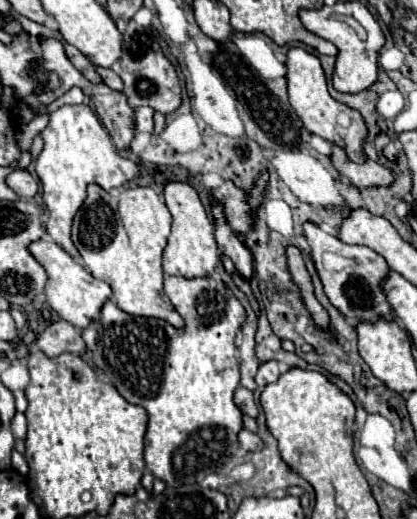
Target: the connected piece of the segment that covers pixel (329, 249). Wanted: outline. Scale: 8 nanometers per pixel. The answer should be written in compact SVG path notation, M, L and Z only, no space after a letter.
M313 222L303 224L303 234L311 246L311 258L325 286L325 294L347 320L375 322L379 316L391 314L391 306L385 300L385 294L381 290L381 280L389 272L389 266L383 256L379 256L375 250L367 246L349 246L341 242L337 236L323 232Z

